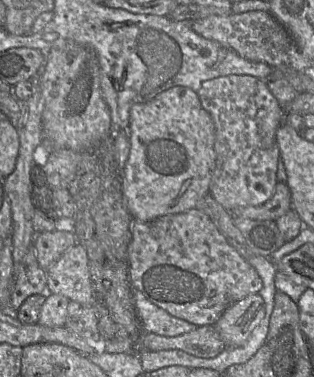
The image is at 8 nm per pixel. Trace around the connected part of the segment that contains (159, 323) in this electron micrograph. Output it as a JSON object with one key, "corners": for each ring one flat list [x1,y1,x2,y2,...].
{"corners":[[133,290,134,305,144,333,176,337,188,333,198,326,170,315,164,309,150,302,144,294]]}

